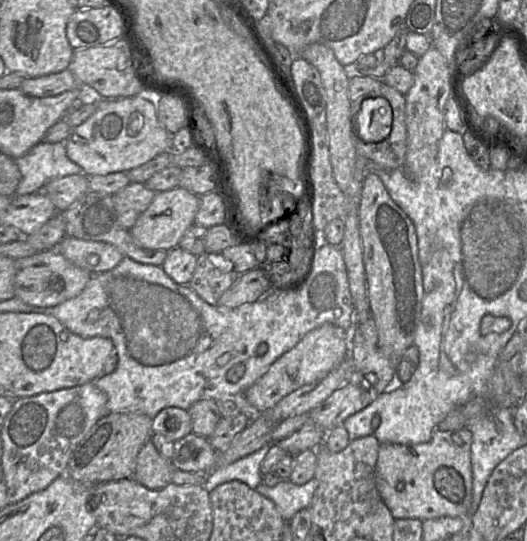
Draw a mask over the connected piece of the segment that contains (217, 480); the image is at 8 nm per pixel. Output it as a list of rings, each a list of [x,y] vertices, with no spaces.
[[[265,444],[259,450],[227,466],[214,468],[209,472],[208,479],[203,487],[211,493],[223,483],[239,480],[256,490],[257,486],[261,484],[263,480],[260,467],[269,448],[270,444]]]

